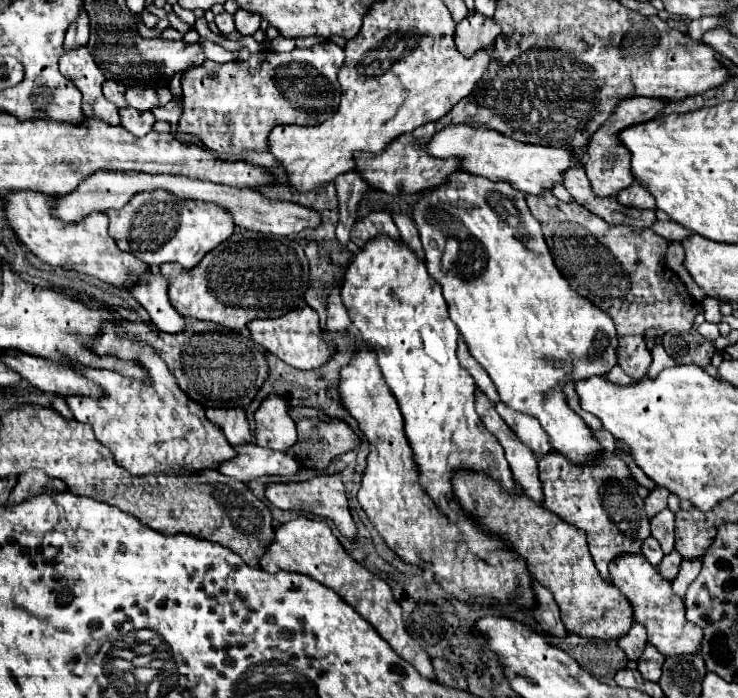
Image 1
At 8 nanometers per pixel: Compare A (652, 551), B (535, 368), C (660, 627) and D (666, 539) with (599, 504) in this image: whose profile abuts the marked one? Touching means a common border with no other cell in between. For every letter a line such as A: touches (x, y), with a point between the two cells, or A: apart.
A: touches (642, 543)
B: touches (586, 464)
C: touches (615, 560)
D: touches (649, 527)

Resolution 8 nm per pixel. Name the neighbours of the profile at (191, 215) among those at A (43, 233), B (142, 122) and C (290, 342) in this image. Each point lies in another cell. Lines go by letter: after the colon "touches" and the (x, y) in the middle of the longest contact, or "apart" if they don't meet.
A: touches (123, 249)
B: apart
C: apart

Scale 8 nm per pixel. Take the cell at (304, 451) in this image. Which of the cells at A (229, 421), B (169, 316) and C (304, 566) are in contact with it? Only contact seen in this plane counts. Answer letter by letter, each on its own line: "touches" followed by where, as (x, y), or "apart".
A: apart
B: apart
C: apart

